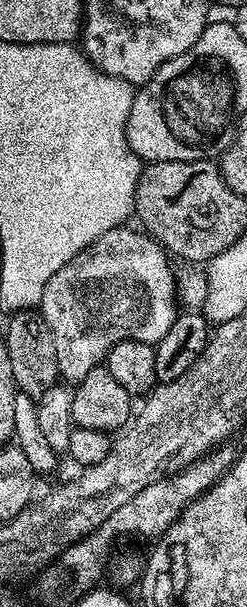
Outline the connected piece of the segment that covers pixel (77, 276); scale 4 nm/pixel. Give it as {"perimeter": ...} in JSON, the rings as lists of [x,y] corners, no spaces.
{"perimeter":[[[125,224],[106,232],[94,244],[74,256],[46,284],[38,311],[46,324],[53,330],[54,345],[57,348],[59,377],[65,383],[81,382],[94,367],[105,361],[108,353],[120,341],[144,341],[151,344],[161,342],[170,332],[178,313],[178,278],[172,275],[170,255],[155,238],[145,234],[143,229],[131,230]]]}

